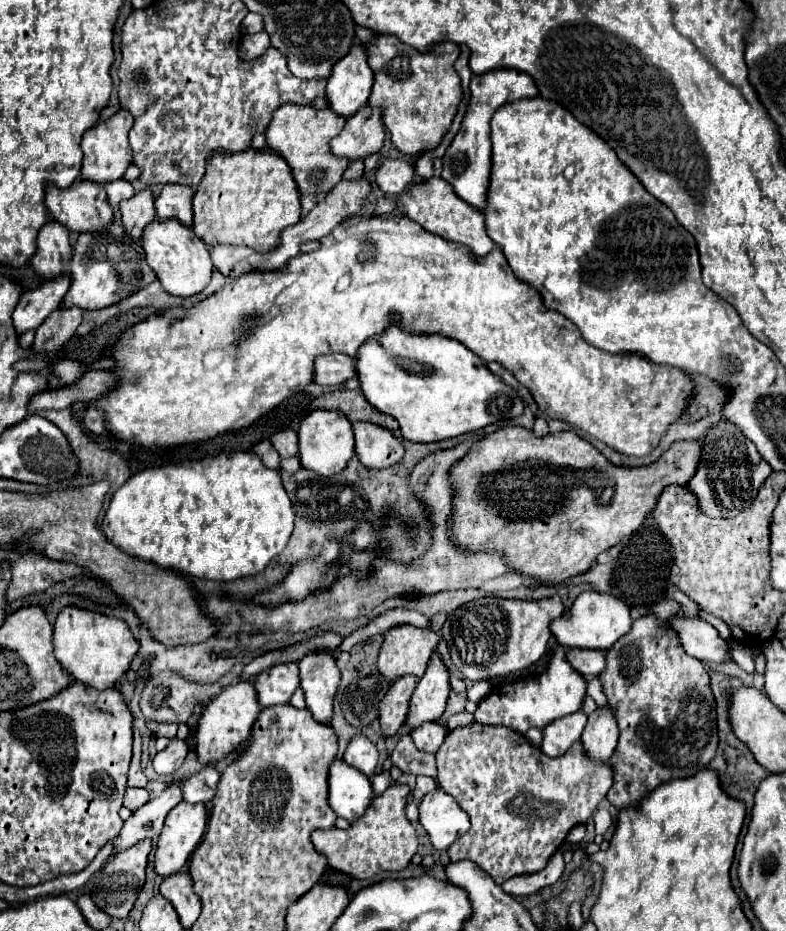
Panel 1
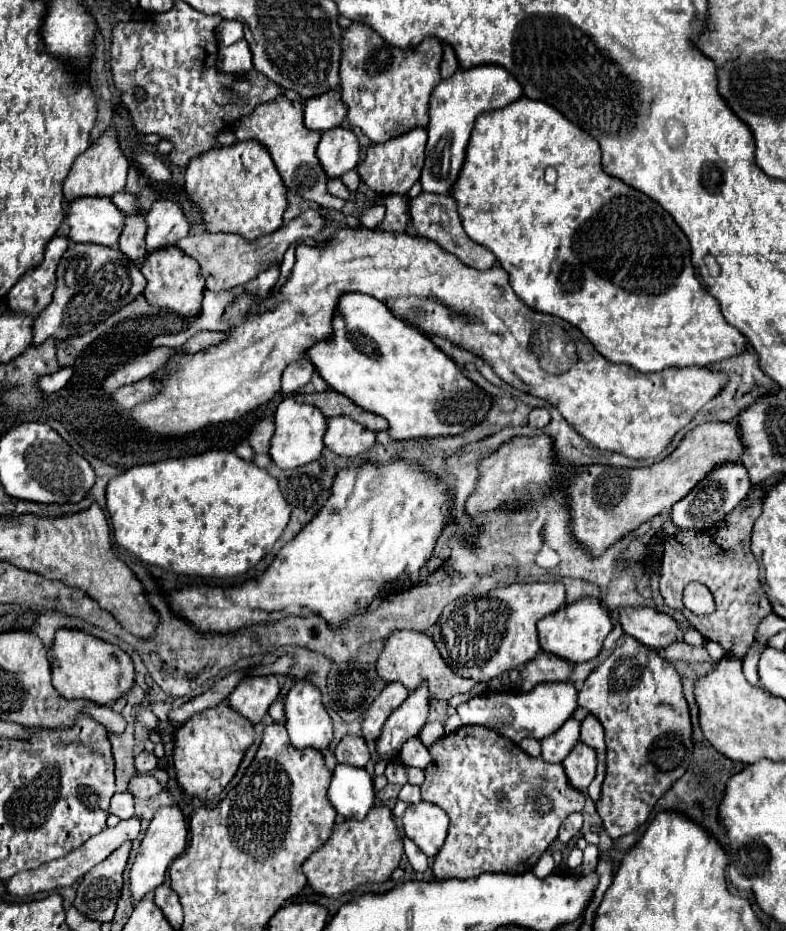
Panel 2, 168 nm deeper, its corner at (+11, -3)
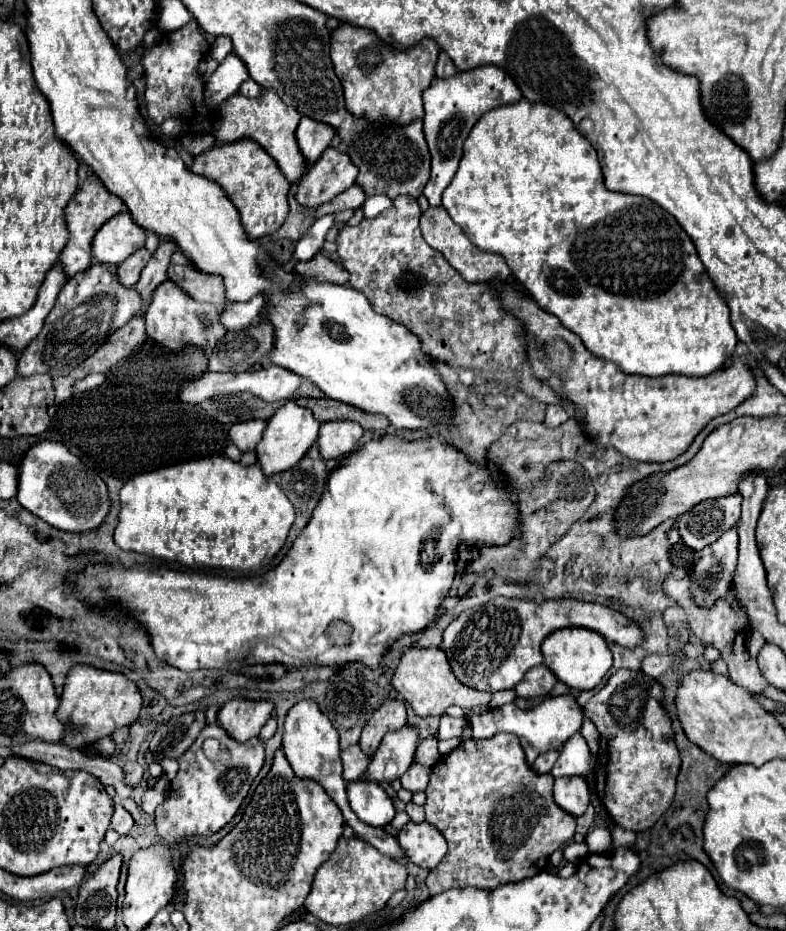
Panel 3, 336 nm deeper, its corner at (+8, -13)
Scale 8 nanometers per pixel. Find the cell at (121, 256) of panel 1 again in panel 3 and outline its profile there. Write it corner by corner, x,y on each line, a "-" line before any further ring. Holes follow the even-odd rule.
93,263
85,273
75,275
61,289
55,307
45,319
41,333
19,355
17,371
21,377
33,373
47,373
51,377
69,375
81,361
85,361
105,339
123,327
141,307
141,297
135,289
125,289
117,281
115,267

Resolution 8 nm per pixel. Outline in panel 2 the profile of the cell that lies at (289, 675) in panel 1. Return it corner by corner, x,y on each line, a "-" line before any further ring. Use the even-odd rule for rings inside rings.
276,675
248,677
238,683
238,687
230,695
230,705
248,717
250,721
262,721
268,713
268,707
280,693
280,681

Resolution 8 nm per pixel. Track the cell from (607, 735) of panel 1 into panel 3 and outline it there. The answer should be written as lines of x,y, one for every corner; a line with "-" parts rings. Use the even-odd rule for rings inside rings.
561,777
553,785
555,803
569,815
579,817
589,805
589,789
583,777

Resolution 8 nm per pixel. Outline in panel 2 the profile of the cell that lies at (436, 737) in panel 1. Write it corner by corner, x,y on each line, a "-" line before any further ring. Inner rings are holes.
412,737
410,741
406,741
406,745
402,745
400,759
406,765
424,769
430,763
430,753
428,753
426,745
420,741
420,737

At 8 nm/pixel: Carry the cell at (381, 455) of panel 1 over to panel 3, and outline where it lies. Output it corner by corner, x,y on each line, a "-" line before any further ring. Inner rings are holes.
353,421
321,423
319,439
317,439
319,455
323,459
345,457
359,445
361,437
363,437
363,429
359,427
359,423

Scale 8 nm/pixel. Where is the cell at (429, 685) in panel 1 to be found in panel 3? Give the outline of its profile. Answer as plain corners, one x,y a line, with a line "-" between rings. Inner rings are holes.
405,725
403,729
385,735
379,751
371,757
365,781
391,783
393,779
399,779
411,767
417,743
417,729
411,725

